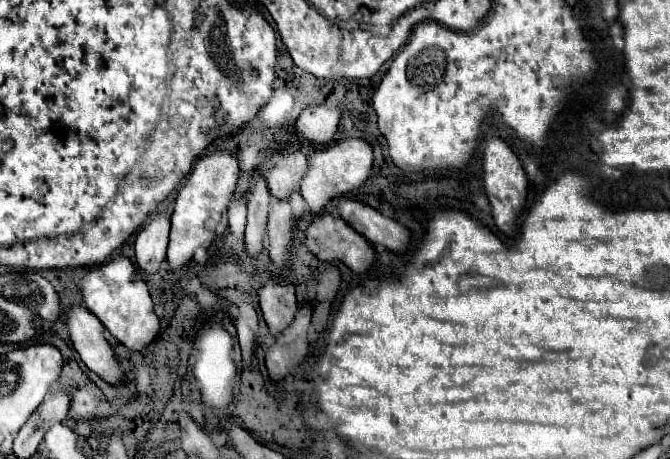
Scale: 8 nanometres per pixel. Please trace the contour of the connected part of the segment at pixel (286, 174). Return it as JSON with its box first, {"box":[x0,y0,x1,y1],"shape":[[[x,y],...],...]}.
{"box":[266,148,308,200],"shape":[[[298,148],[280,150],[274,158],[276,158],[274,166],[268,170],[266,180],[272,196],[278,200],[284,200],[294,190],[300,188],[300,178],[304,176],[302,172],[306,172],[308,168],[308,160]]]}

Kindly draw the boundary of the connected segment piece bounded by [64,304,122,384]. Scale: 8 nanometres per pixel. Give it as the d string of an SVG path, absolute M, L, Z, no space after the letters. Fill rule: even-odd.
M78 304L64 310L64 318L70 332L70 340L76 352L80 354L82 362L106 382L120 384L122 368L116 362L112 346L104 338L102 322L94 314L90 314L84 306Z

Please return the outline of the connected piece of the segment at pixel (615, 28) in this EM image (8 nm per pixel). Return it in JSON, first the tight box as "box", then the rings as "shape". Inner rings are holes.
{"box":[609,19,624,50],"shape":[[[616,19],[611,25],[609,29],[610,36],[612,36],[612,40],[616,45],[616,48],[621,50],[624,46],[623,41],[623,30],[620,21]]]}

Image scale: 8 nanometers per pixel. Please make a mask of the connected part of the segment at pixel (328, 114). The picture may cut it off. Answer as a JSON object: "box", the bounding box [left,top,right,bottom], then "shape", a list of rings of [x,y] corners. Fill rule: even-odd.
{"box":[296,104,342,144],"shape":[[[326,104],[308,106],[300,114],[296,128],[306,140],[310,140],[314,144],[328,144],[332,140],[332,136],[336,134],[340,114],[342,112],[338,106],[326,106]]]}

